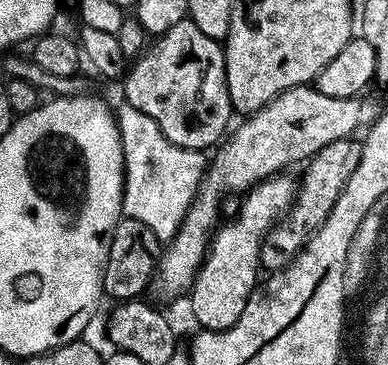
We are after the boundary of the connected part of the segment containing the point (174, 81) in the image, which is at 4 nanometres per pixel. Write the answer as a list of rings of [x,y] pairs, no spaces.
[[[188,17],[159,35],[131,66],[132,71],[124,78],[123,101],[156,121],[166,139],[183,149],[208,152],[229,133],[228,121],[234,118],[234,111],[226,84],[224,47],[210,36],[205,36],[198,24],[191,22]]]

